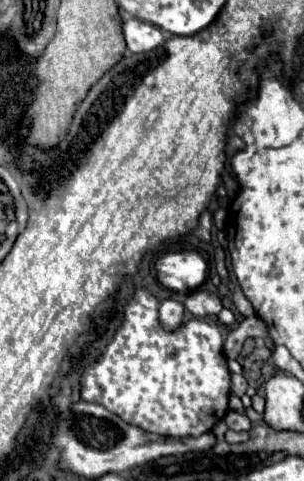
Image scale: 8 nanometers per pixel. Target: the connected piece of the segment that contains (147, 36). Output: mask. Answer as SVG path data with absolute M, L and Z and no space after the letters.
M135 17L123 19L121 27L123 27L127 49L133 53L145 53L163 43L163 35L161 35L159 27L145 23L141 19L135 19Z

